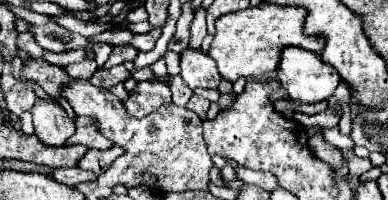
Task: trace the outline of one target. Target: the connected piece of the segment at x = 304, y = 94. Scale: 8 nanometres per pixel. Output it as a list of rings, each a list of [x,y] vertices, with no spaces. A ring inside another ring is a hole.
[[[286,48],[276,76],[292,102],[306,104],[328,100],[340,84],[338,72],[304,48]]]

